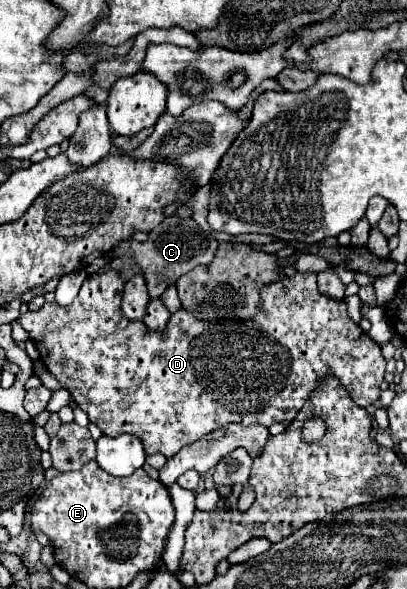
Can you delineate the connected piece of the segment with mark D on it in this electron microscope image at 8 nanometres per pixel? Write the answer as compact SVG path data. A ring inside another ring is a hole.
M105 270L101 274L93 274L89 276L77 298L73 300L73 304L69 306L59 306L57 302L45 302L37 312L25 312L19 316L21 326L25 328L25 332L29 334L31 342L37 346L39 350L39 360L45 364L45 368L69 390L69 394L75 398L75 402L79 404L79 408L89 416L89 420L101 428L101 432L105 436L119 436L119 434L133 434L139 440L143 440L143 448L147 454L163 454L165 458L173 458L183 446L197 442L201 436L217 430L217 426L225 426L231 422L237 424L261 424L261 426L271 426L273 422L291 422L297 416L297 410L305 404L305 400L311 398L311 392L317 388L317 378L321 378L321 374L325 374L327 370L333 370L333 374L341 380L341 384L345 386L345 390L351 394L353 402L361 408L369 408L373 404L377 404L379 396L381 396L381 382L383 382L383 374L385 374L385 360L381 356L381 346L377 342L373 342L369 338L369 334L365 334L347 314L347 304L345 300L329 300L329 296L323 296L317 290L317 274L315 272L297 272L293 276L285 276L277 282L269 282L261 288L261 304L259 310L255 312L253 318L249 320L233 320L233 324L225 322L203 322L197 320L191 312L185 312L183 308L177 310L175 314L171 314L169 324L165 328L165 336L159 336L157 330L145 328L145 324L141 320L125 320L123 312L121 312L121 292L125 288L125 278L121 272L117 270Z

